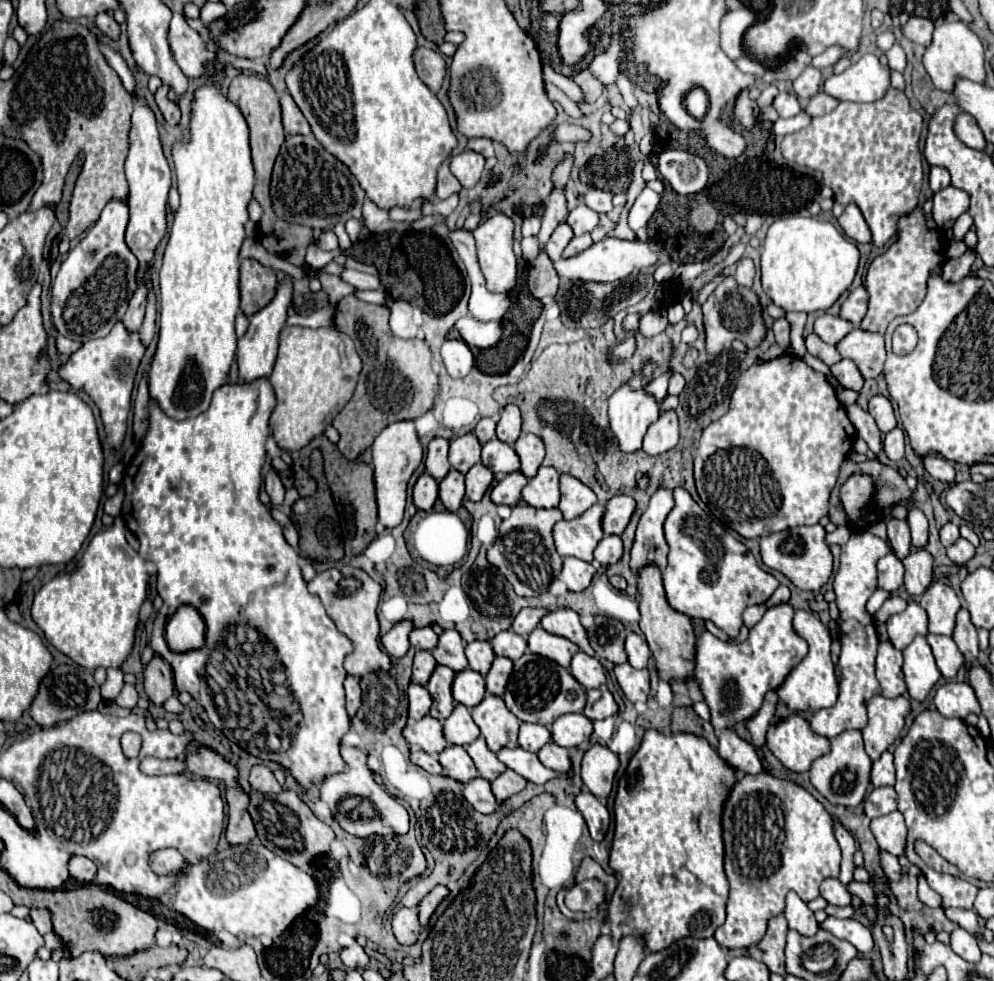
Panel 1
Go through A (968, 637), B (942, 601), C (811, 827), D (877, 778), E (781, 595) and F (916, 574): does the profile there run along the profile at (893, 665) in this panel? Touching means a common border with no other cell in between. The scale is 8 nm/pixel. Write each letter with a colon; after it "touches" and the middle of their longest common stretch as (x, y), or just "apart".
A: apart
B: apart
C: apart
D: apart
E: apart
F: apart

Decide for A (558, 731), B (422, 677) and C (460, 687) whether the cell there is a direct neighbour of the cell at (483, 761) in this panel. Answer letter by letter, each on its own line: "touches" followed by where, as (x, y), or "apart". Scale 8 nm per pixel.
A: apart
B: apart
C: apart

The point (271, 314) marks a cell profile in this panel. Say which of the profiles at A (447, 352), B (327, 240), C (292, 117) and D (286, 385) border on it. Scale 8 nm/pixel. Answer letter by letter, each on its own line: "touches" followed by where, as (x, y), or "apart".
A: apart
B: apart
C: apart
D: touches (277, 351)

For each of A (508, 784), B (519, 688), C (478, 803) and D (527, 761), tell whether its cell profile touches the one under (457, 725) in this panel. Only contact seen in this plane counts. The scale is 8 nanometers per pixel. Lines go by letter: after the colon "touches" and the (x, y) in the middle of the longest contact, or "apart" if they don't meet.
A: apart
B: apart
C: apart
D: apart

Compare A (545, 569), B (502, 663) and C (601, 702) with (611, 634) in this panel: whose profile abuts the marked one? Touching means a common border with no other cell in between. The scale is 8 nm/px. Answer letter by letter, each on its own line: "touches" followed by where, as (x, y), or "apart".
A: apart
B: apart
C: apart

